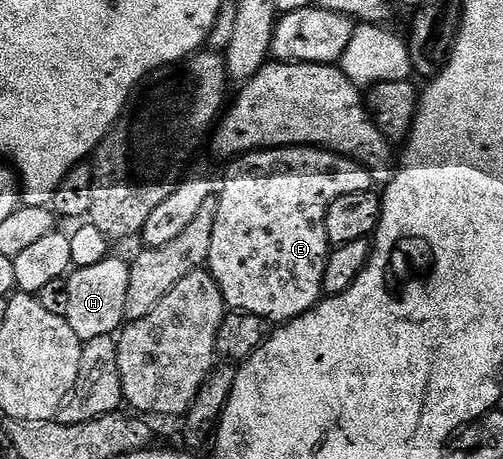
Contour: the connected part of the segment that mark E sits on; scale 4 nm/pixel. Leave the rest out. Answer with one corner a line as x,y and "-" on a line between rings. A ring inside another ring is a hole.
294,146
263,148
238,156
225,172
225,181
216,193
215,230
211,230
211,250
207,270
215,278
230,309
255,314
280,326
309,312
323,299
323,270
331,251
325,219
335,198
351,190
371,187
368,167
328,148

